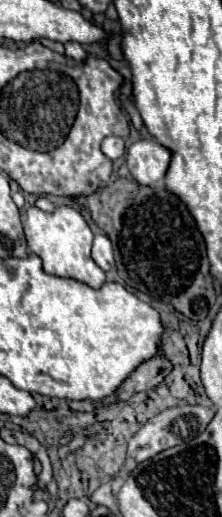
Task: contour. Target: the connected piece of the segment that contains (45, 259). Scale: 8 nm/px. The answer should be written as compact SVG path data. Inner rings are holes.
M32 206L26 210L24 234L26 234L30 252L34 252L36 256L42 258L44 272L48 272L52 276L62 276L62 278L72 278L72 280L84 282L96 290L106 282L104 272L96 266L96 262L90 256L94 234L76 208L58 206L54 214L46 214L40 208Z

